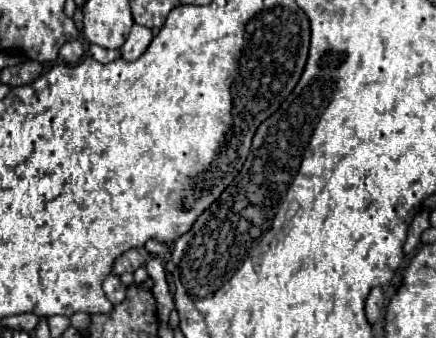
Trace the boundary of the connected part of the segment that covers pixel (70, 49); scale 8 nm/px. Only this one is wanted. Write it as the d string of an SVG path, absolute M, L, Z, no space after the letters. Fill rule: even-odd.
M72 40L72 42L66 42L66 44L62 46L60 56L58 56L58 62L62 62L62 64L76 64L82 56L84 56L84 46L82 46L82 42Z

